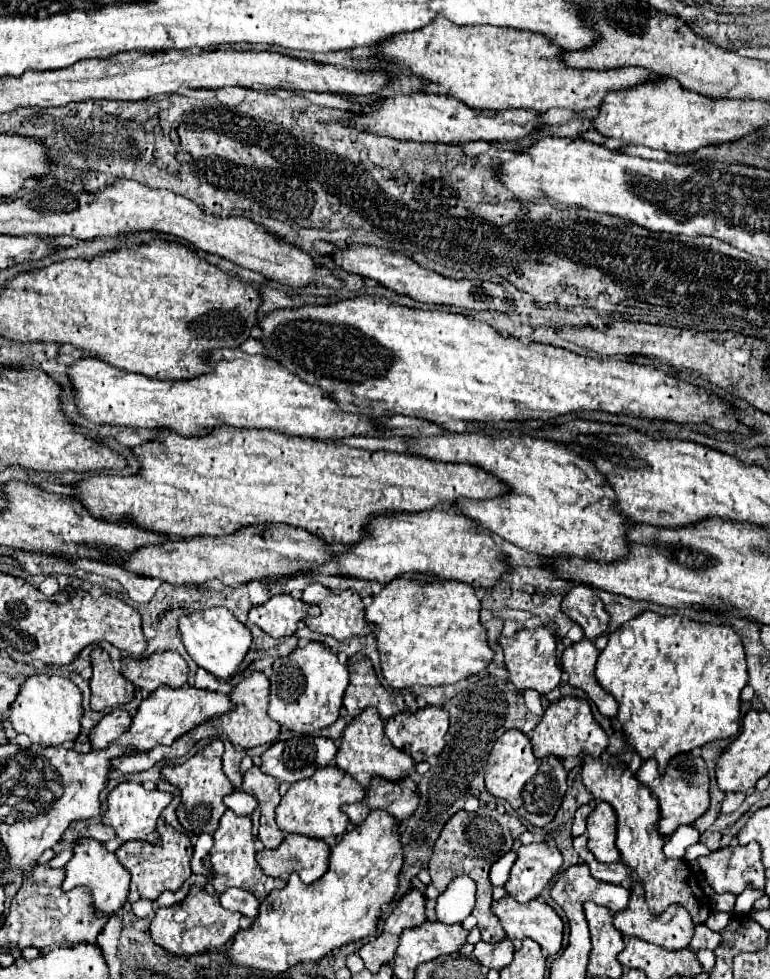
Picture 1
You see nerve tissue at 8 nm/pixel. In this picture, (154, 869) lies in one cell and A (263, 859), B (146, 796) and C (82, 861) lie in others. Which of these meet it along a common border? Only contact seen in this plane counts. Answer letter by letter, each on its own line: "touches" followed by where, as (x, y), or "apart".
A: apart
B: touches (148, 840)
C: touches (125, 870)

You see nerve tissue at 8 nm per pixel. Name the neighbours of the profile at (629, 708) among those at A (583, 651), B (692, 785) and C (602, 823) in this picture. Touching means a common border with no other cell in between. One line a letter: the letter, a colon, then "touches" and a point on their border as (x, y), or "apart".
A: touches (604, 687)
B: touches (670, 758)
C: apart

